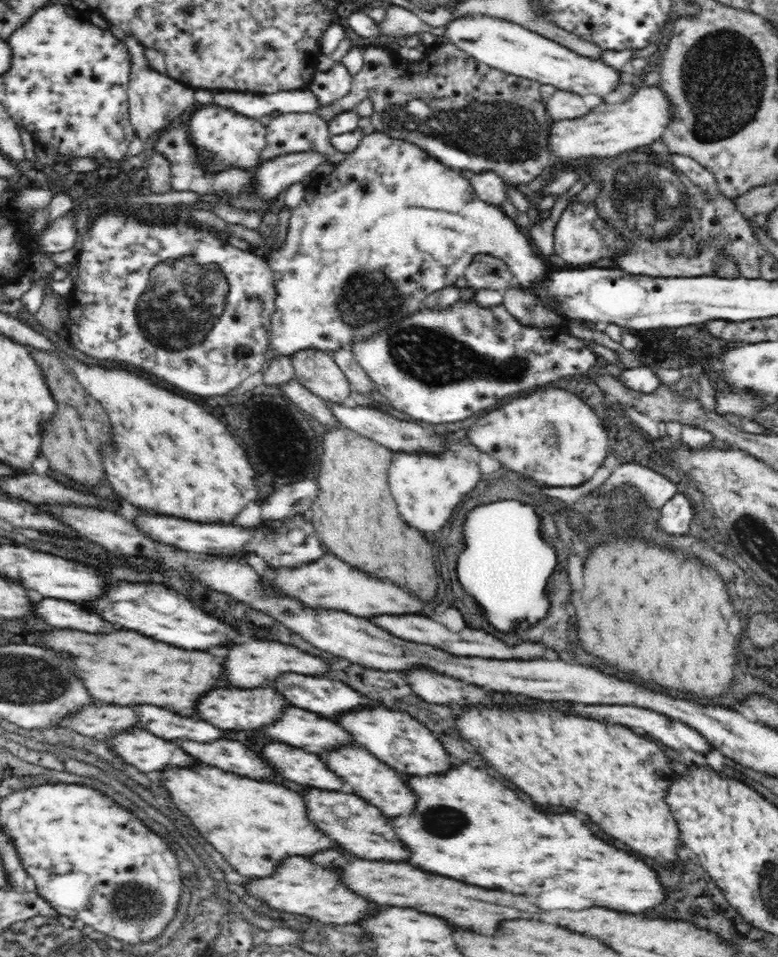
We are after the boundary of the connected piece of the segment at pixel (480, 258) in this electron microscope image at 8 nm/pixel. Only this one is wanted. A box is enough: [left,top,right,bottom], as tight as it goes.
[465,254,514,294]

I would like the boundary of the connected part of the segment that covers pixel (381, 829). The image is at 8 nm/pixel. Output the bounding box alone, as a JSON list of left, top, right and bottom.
[304,788,408,862]

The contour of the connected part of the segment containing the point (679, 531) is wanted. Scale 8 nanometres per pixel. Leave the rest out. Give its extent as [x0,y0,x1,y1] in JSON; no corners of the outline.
[655,493,696,540]

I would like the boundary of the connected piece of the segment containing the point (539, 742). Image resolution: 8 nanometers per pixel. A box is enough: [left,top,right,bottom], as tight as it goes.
[457,706,680,866]

